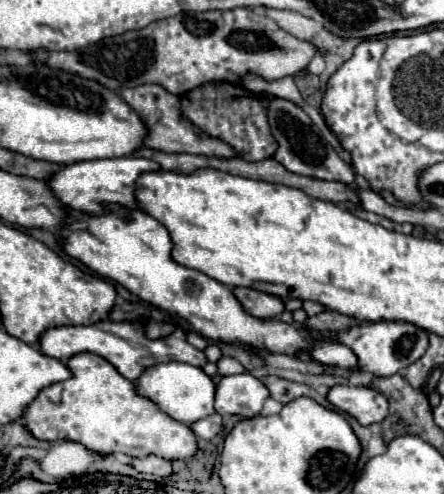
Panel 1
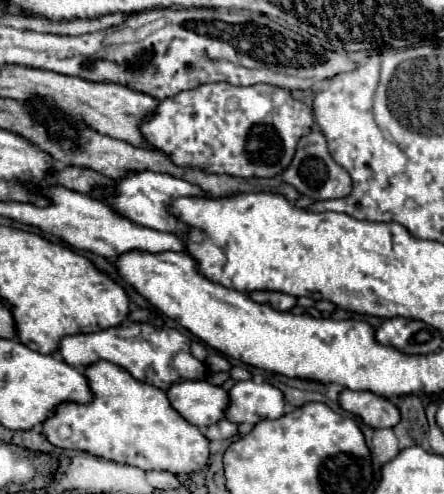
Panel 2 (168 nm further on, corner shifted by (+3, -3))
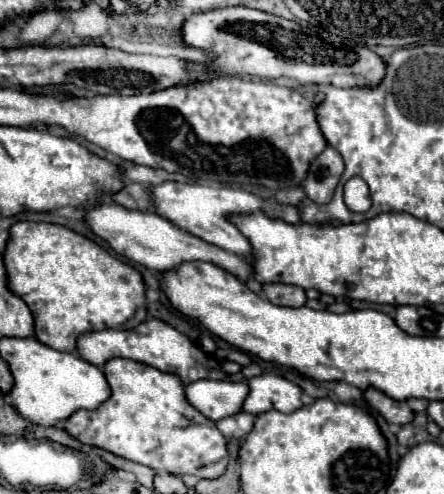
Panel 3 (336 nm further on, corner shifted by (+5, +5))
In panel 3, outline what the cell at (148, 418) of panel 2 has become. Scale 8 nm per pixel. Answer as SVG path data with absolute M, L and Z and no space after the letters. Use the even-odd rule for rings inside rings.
M113 358L103 366L103 374L111 388L111 396L95 410L77 410L73 416L65 420L65 430L71 438L81 444L103 448L111 454L127 458L137 464L145 464L155 472L171 472L171 474L193 474L197 478L217 478L223 474L227 466L227 448L225 438L217 430L215 422L207 420L201 412L197 412L185 398L183 384L177 376L165 374L157 368L127 360Z

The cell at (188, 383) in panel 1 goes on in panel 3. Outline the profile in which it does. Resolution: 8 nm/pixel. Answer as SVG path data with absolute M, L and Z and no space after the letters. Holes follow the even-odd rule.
M197 380L185 386L185 396L189 404L213 422L237 414L247 394L249 388L245 382Z

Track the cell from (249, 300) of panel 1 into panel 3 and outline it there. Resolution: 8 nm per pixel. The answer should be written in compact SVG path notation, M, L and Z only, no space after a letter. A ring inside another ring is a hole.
M263 284L261 294L277 306L291 306L291 308L303 306L307 300L303 288L289 286L289 284Z

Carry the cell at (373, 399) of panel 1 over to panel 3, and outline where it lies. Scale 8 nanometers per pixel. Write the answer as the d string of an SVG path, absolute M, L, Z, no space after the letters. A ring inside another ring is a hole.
M375 388L363 390L363 402L379 412L389 424L407 424L413 420L413 410L403 400L393 400Z

